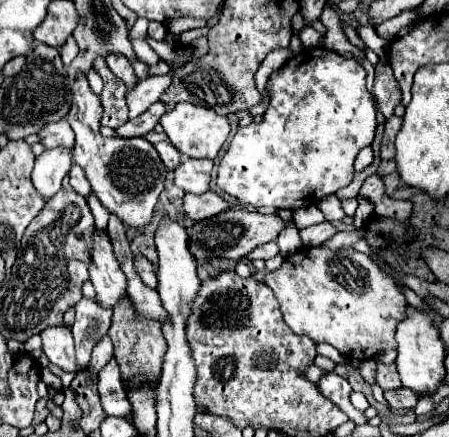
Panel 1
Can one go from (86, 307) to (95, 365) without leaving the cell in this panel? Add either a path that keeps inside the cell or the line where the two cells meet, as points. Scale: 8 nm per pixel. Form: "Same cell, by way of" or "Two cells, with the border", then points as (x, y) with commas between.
Two cells, with the border (88, 367), (93, 348), (95, 347), (95, 345), (97, 345), (97, 343), (99, 343), (99, 341), (101, 341), (101, 339), (106, 334), (108, 334)

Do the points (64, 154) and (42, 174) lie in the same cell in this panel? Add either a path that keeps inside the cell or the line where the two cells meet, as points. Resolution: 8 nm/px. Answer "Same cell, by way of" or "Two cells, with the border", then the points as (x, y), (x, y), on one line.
Same cell, by way of (54, 163)

